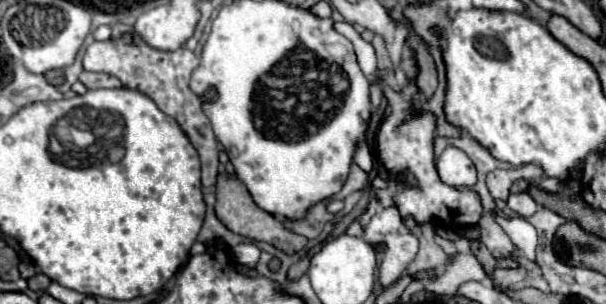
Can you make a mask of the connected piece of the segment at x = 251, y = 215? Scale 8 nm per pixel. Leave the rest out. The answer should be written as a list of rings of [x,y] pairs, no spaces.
[[[222,173],[218,175],[218,183],[216,183],[216,215],[218,219],[234,233],[248,237],[252,241],[266,241],[270,245],[274,245],[276,249],[284,251],[286,255],[294,255],[298,251],[302,251],[308,243],[306,237],[300,237],[292,231],[288,231],[274,215],[262,211],[250,197],[250,193],[246,191],[246,185],[236,177],[236,175],[228,175]]]

